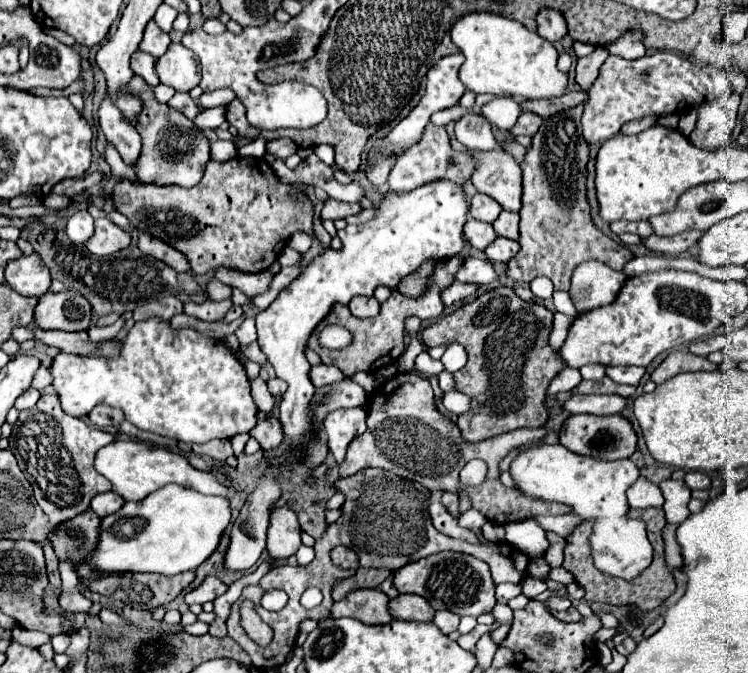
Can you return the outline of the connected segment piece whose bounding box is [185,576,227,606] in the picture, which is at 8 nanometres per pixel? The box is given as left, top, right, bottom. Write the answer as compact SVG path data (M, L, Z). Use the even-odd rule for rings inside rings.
M207 576L203 580L203 584L195 590L191 590L189 594L185 594L185 602L191 604L205 604L209 600L215 600L217 596L221 596L227 590L227 584L223 584L219 578L215 576Z

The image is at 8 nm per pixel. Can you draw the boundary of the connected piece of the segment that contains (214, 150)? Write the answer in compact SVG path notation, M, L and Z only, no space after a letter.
M217 140L210 144L210 158L225 162L237 156L237 149L230 140Z

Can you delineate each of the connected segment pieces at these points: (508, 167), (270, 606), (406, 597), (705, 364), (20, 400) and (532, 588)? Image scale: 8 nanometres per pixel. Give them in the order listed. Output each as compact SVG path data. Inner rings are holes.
M475 152L477 170L473 174L473 186L477 192L483 192L495 198L503 210L519 212L521 210L521 168L505 152Z
M268 590L264 593L261 605L269 611L281 610L288 601L288 596L283 590Z
M401 594L389 602L389 612L397 620L409 620L409 622L431 622L435 616L435 610L431 604L417 596L417 594Z
M671 352L651 374L651 380L659 386L665 380L673 378L681 372L695 372L695 370L717 370L717 364L709 362L707 358L695 356L691 352Z
M30 387L26 392L17 398L14 407L18 411L33 407L40 398L40 392Z
M526 577L522 581L522 593L529 599L534 599L547 590L547 588L546 582L540 579Z

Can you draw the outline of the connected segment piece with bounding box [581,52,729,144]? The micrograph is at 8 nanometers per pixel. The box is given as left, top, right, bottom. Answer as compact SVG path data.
M655 52L637 60L609 56L601 66L599 78L589 88L589 100L585 102L581 118L583 136L589 144L605 142L619 134L619 128L629 120L647 114L681 114L693 102L717 98L727 86L727 80L721 80L721 74L715 68L697 66L673 52Z

